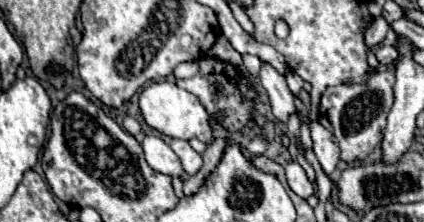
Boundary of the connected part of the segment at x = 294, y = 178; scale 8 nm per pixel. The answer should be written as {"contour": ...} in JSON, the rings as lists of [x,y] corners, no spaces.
{"contour":[[[292,161],[292,163],[286,165],[286,177],[288,177],[290,189],[292,189],[298,197],[304,197],[304,199],[306,199],[306,197],[310,197],[310,195],[316,193],[314,183],[306,177],[306,171],[304,171],[296,161]]]}

